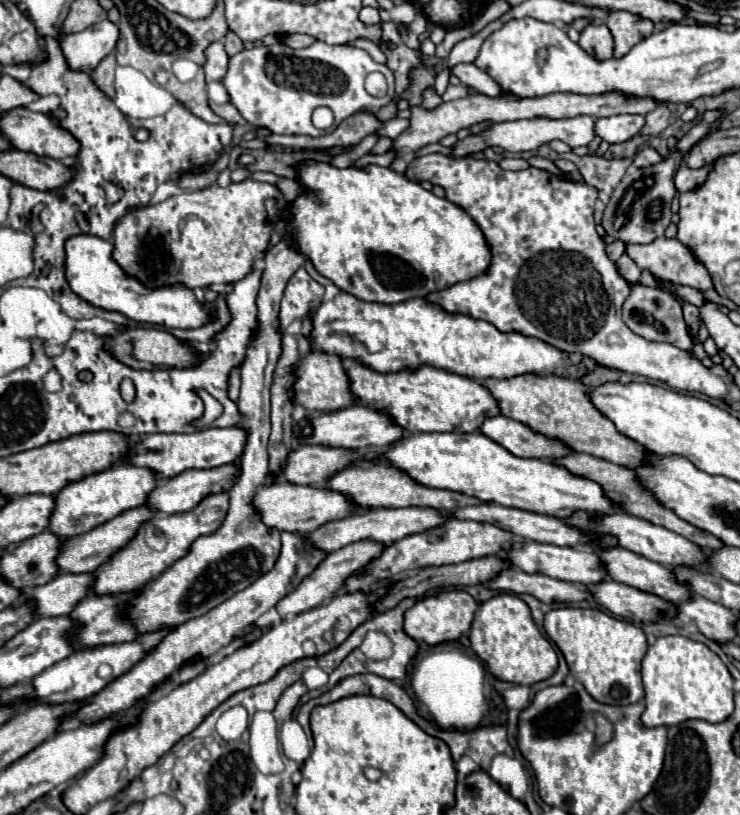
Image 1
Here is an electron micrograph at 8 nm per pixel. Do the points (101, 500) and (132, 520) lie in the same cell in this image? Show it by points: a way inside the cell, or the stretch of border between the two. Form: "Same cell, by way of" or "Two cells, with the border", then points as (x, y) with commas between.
Two cells, with the border (64, 540), (88, 533), (95, 529), (95, 527), (99, 527), (99, 525), (114, 519), (117, 515), (125, 513), (125, 511), (146, 506)

